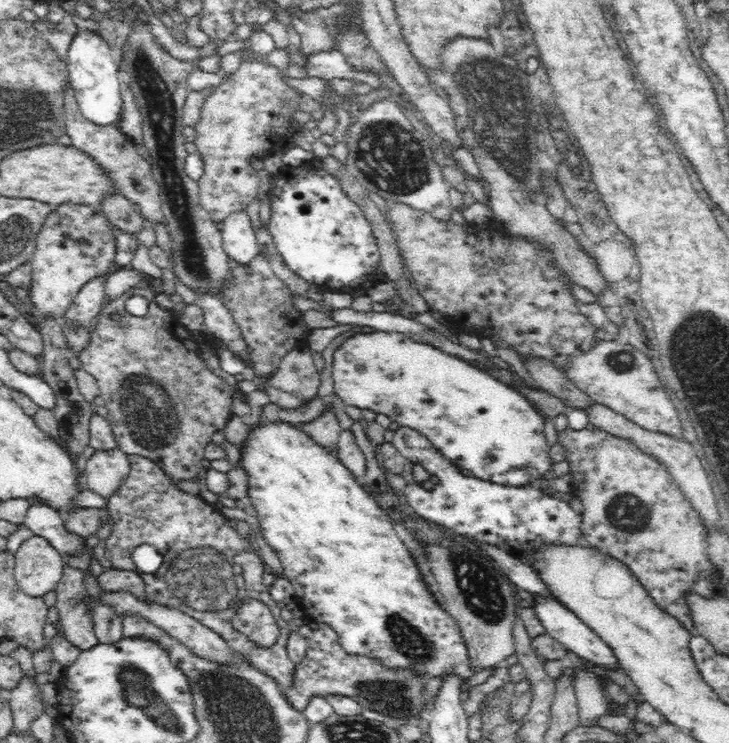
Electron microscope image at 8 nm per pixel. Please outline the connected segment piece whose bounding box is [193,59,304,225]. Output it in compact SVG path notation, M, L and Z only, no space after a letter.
M244 60L244 64L234 70L234 76L227 78L212 96L208 96L202 108L202 122L196 126L197 137L196 142L193 142L198 147L197 152L205 164L204 172L197 180L200 187L199 204L218 225L232 213L246 211L254 196L258 194L260 176L256 174L258 170L250 166L250 158L252 156L266 158L274 152L281 152L284 144L290 140L290 136L304 128L293 118L294 113L299 110L297 104L299 92L284 84L285 75L287 75L286 70L264 64L263 60Z

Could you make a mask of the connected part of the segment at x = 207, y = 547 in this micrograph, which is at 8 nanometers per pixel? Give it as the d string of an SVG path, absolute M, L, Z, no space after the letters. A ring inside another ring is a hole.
M129 455L129 463L131 469L128 478L120 490L106 498L106 509L112 520L111 535L106 541L107 558L117 570L137 571L134 559L132 559L132 552L142 544L156 548L156 551L162 556L163 564L158 571L141 573L148 598L160 604L167 604L182 613L186 613L187 616L195 618L202 625L223 637L230 648L243 655L257 670L276 680L284 691L292 688L292 676L295 672L296 663L291 660L287 653L287 642L291 630L289 622L280 616L281 609L278 608L278 603L272 600L267 586L262 583L264 564L262 564L260 554L256 554L250 545L250 541L242 538L236 529L228 525L228 519L214 510L210 502L206 502L199 495L191 495L175 487L158 463L140 455ZM245 597L266 604L277 621L281 633L276 643L272 644L271 647L256 647L256 644L252 643L248 636L233 628L233 617L237 614L239 603Z

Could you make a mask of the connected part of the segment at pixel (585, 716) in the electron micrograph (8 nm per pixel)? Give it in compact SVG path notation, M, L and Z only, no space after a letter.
M576 671L574 675L574 691L577 697L579 724L596 725L596 720L606 714L609 700L603 690L601 679L594 673Z

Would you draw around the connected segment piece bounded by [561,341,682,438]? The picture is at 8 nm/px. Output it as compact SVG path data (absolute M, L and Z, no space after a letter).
M600 341L596 346L580 355L572 355L569 362L562 366L562 372L578 387L582 389L592 401L598 402L611 408L614 412L625 416L628 420L639 424L642 428L652 432L663 432L682 438L682 428L678 420L678 412L668 400L666 392L660 392L658 402L650 402L648 386L650 382L644 382L646 374L642 372L644 366L650 366L650 360L628 344L619 344L615 341Z

